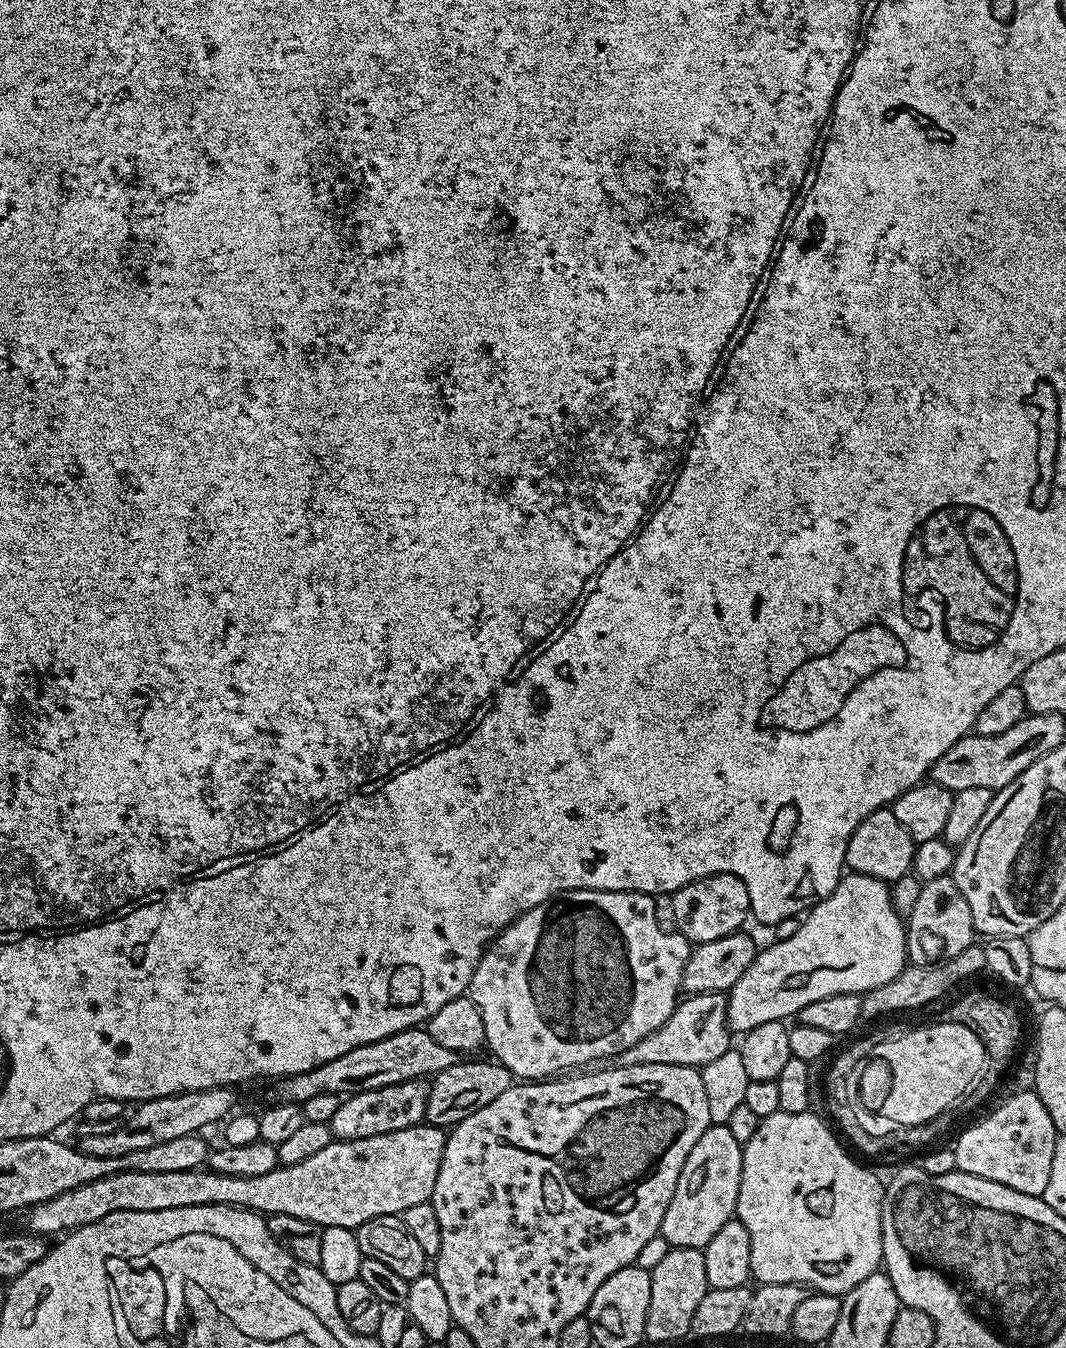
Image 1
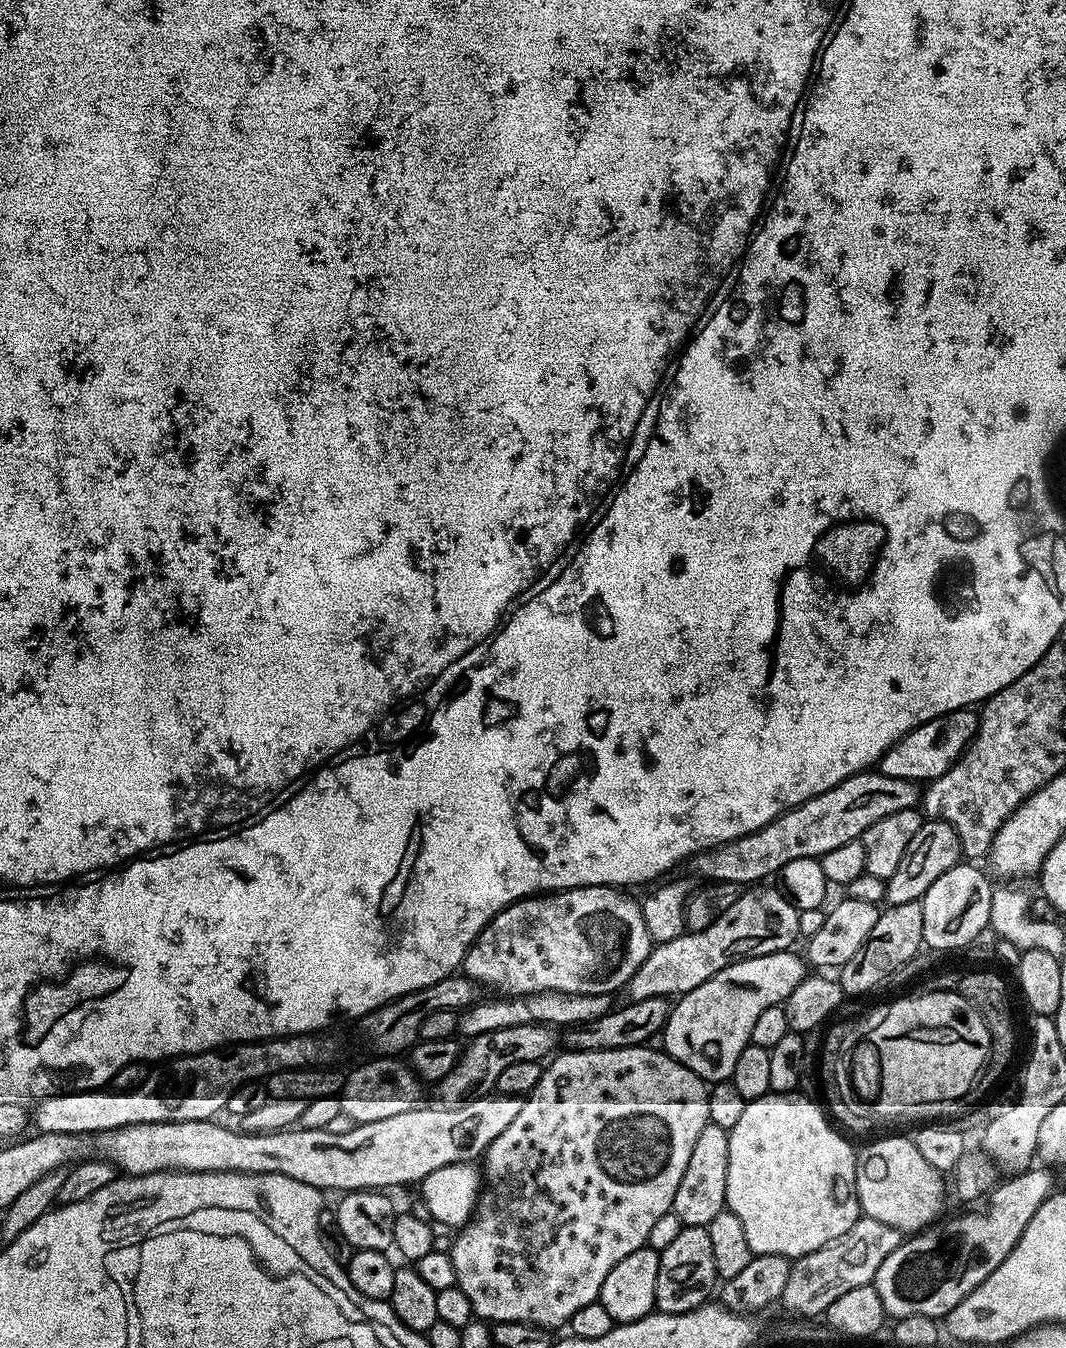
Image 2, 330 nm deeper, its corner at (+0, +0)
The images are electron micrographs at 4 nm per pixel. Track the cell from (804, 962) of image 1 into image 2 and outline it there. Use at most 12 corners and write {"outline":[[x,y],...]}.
{"outline":[[789,950],[740,960],[679,997],[663,1051],[731,1081],[762,1010],[804,981]]}

